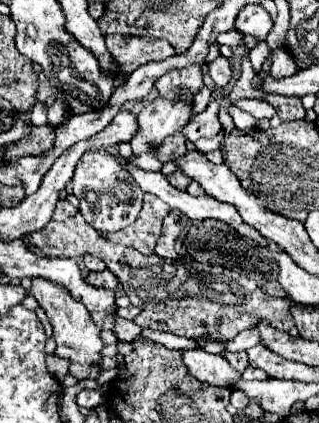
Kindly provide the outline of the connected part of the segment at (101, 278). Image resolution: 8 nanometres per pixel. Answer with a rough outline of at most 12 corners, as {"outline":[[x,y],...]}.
{"outline":[[108,269],[88,273],[86,281],[102,289],[116,289],[116,275]]}

